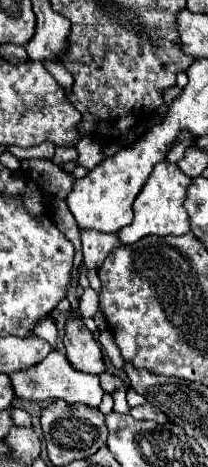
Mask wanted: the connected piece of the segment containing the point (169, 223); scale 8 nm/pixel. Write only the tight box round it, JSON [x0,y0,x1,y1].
[117,162,191,244]

